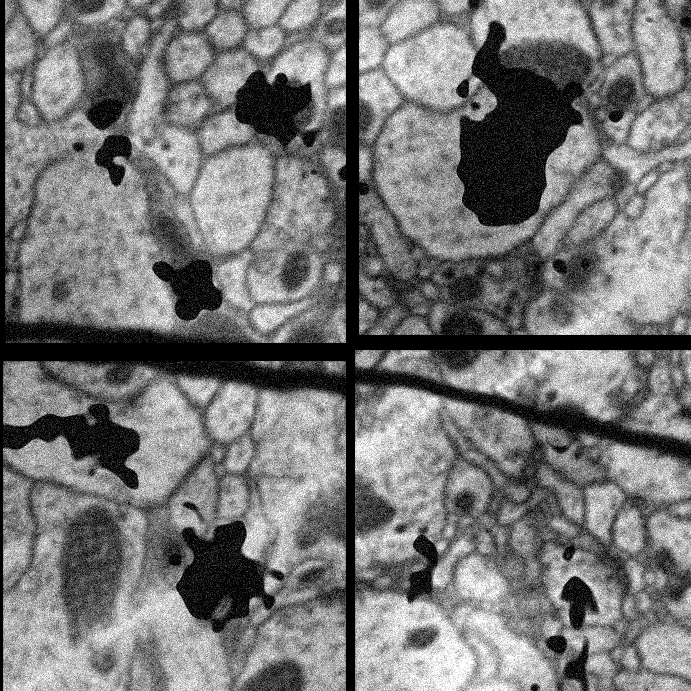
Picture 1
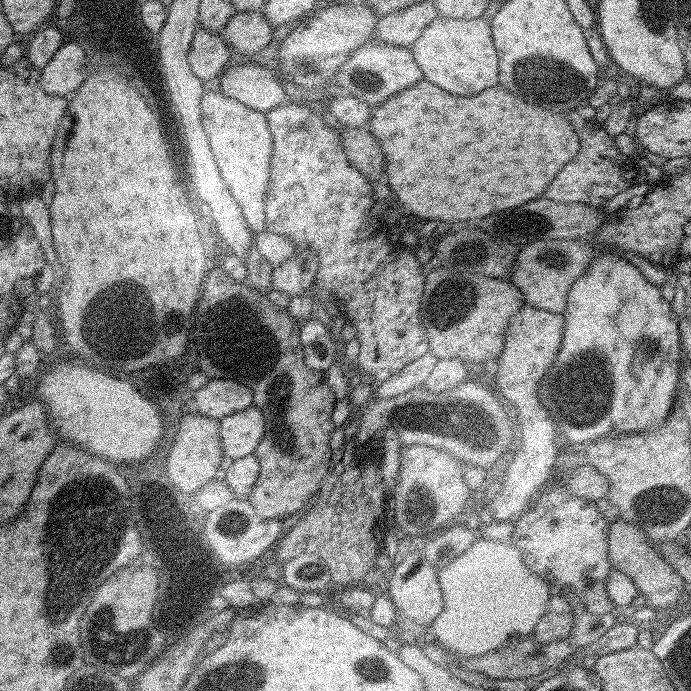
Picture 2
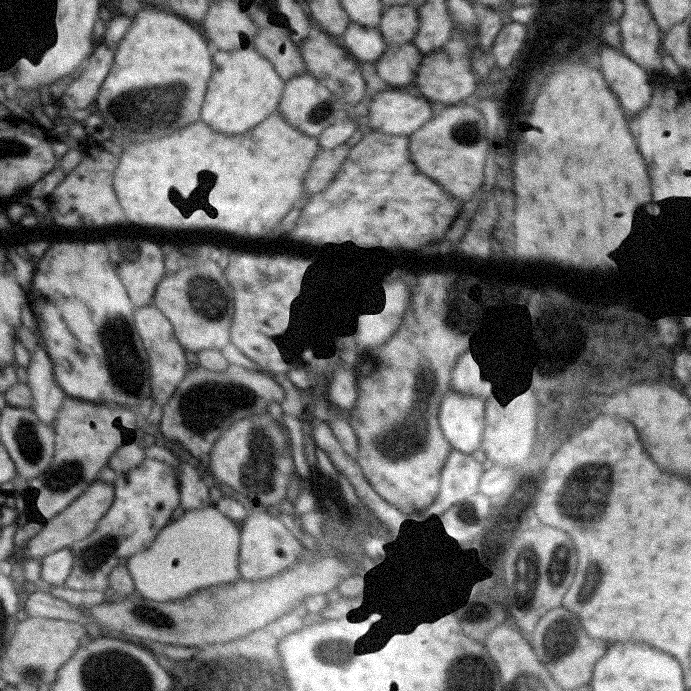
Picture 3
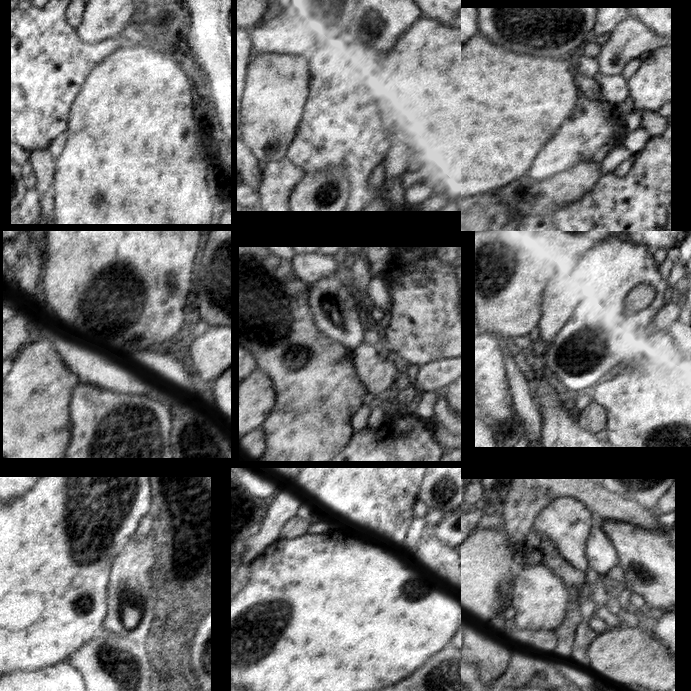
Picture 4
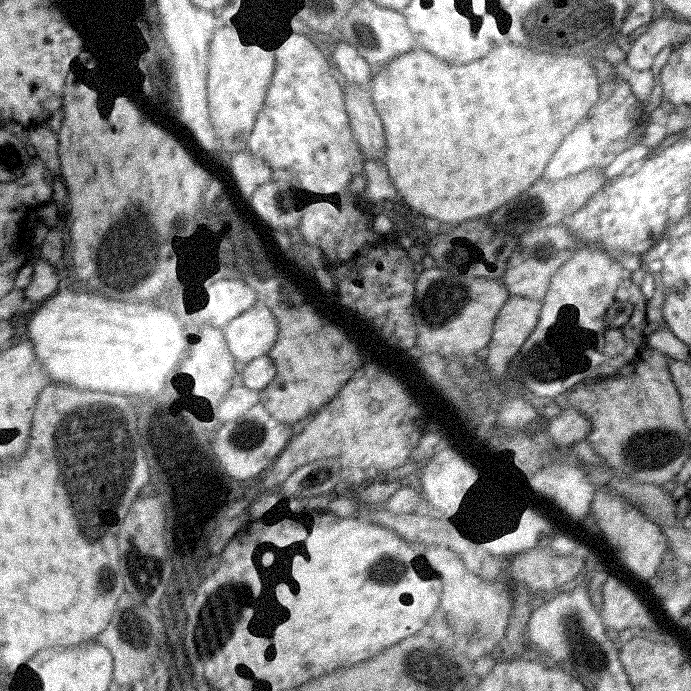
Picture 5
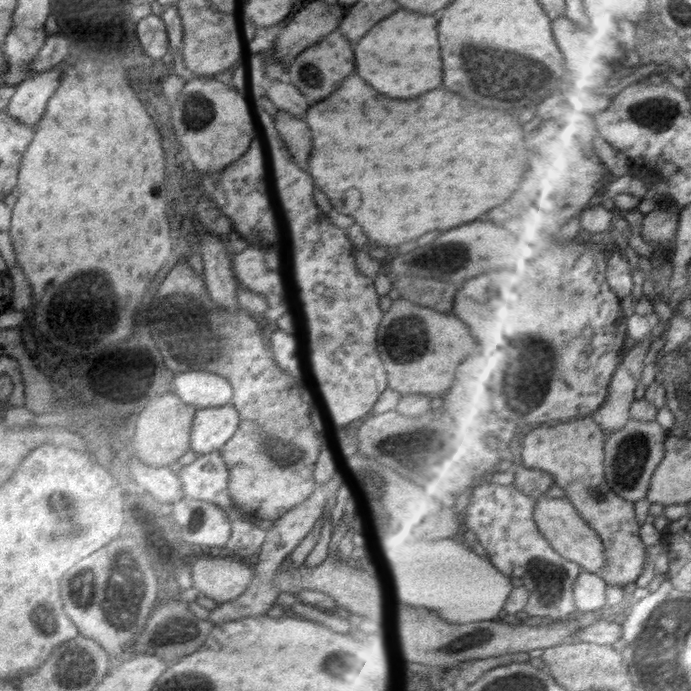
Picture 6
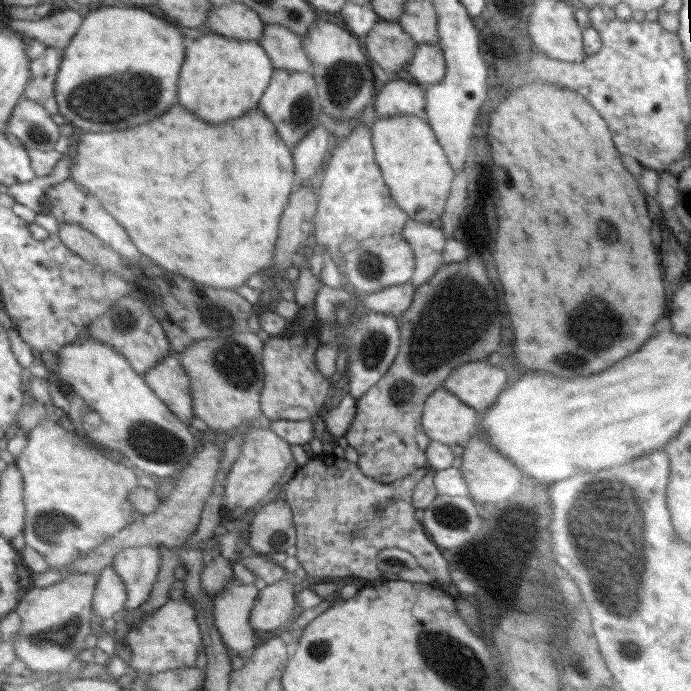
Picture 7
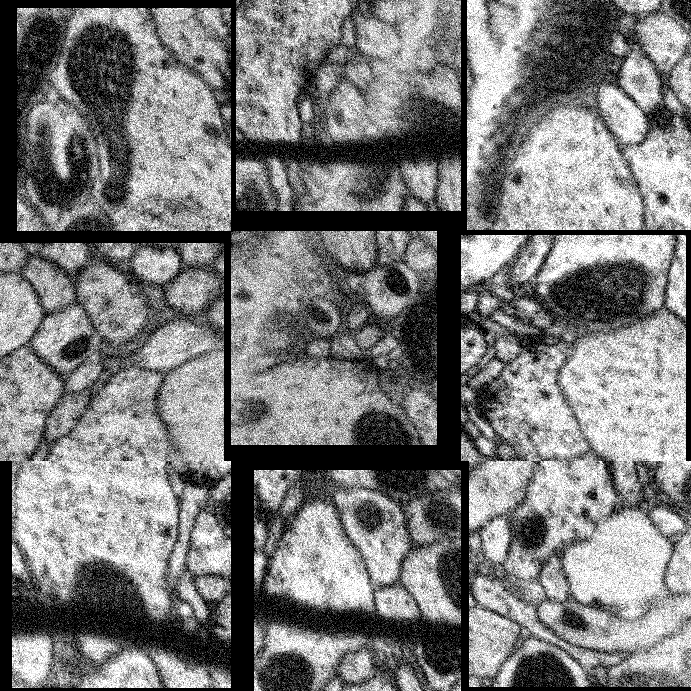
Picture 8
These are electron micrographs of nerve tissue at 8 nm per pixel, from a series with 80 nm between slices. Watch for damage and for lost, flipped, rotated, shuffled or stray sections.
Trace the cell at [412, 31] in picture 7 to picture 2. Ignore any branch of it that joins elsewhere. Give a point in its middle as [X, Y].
[216, 9]

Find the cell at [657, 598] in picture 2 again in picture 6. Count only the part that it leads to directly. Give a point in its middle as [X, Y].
[574, 540]

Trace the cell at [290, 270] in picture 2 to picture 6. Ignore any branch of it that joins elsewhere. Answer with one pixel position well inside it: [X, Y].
[250, 266]

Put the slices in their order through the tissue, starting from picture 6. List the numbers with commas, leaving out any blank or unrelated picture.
6, 3, 8, 2, 5, 4, 7, 1

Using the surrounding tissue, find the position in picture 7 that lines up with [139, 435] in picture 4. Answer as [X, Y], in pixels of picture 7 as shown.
[594, 505]

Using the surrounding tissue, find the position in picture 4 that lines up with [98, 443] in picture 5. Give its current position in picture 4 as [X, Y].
[133, 444]

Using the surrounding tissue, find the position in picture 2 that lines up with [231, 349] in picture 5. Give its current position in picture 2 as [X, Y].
[221, 444]

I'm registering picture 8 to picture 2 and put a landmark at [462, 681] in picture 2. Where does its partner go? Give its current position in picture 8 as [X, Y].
[636, 653]

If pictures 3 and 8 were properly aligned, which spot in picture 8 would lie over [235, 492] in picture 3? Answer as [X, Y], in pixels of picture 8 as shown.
[674, 504]

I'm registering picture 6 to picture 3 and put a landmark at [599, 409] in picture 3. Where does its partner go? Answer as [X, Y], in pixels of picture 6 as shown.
[70, 437]

